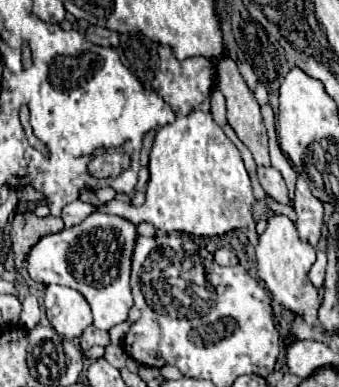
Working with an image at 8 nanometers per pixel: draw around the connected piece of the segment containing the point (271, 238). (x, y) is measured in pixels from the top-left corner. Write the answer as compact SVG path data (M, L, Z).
M271 214L267 222L267 230L259 236L259 242L255 246L257 252L257 276L265 282L265 288L271 292L273 300L291 312L299 314L309 322L313 328L321 328L321 322L317 320L319 310L319 292L313 288L309 280L309 270L315 262L315 246L305 244L297 236L295 224L281 214Z

